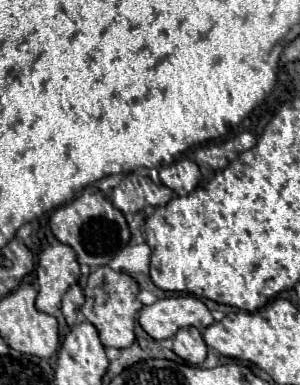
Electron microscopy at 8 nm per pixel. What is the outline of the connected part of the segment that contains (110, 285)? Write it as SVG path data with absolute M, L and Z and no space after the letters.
M98 267L90 273L88 283L84 287L86 301L80 311L98 329L104 347L126 349L132 345L136 311L142 307L142 303L136 299L136 293L138 293L138 283L126 273L112 271L110 267Z

